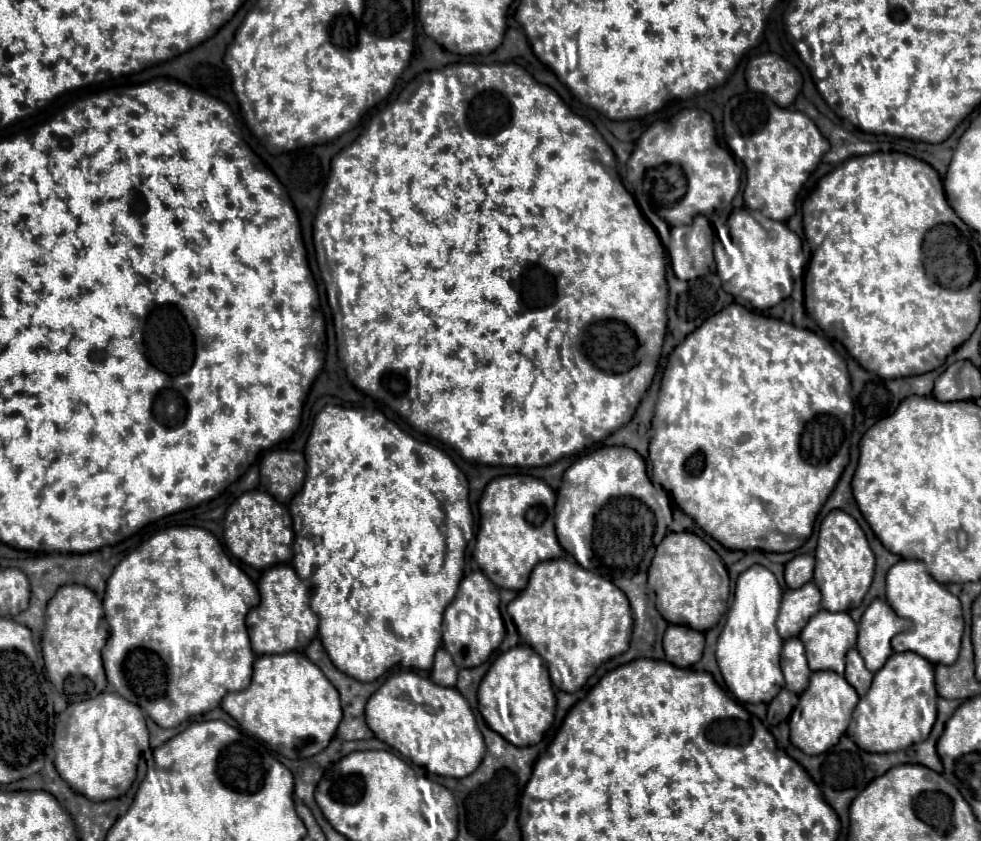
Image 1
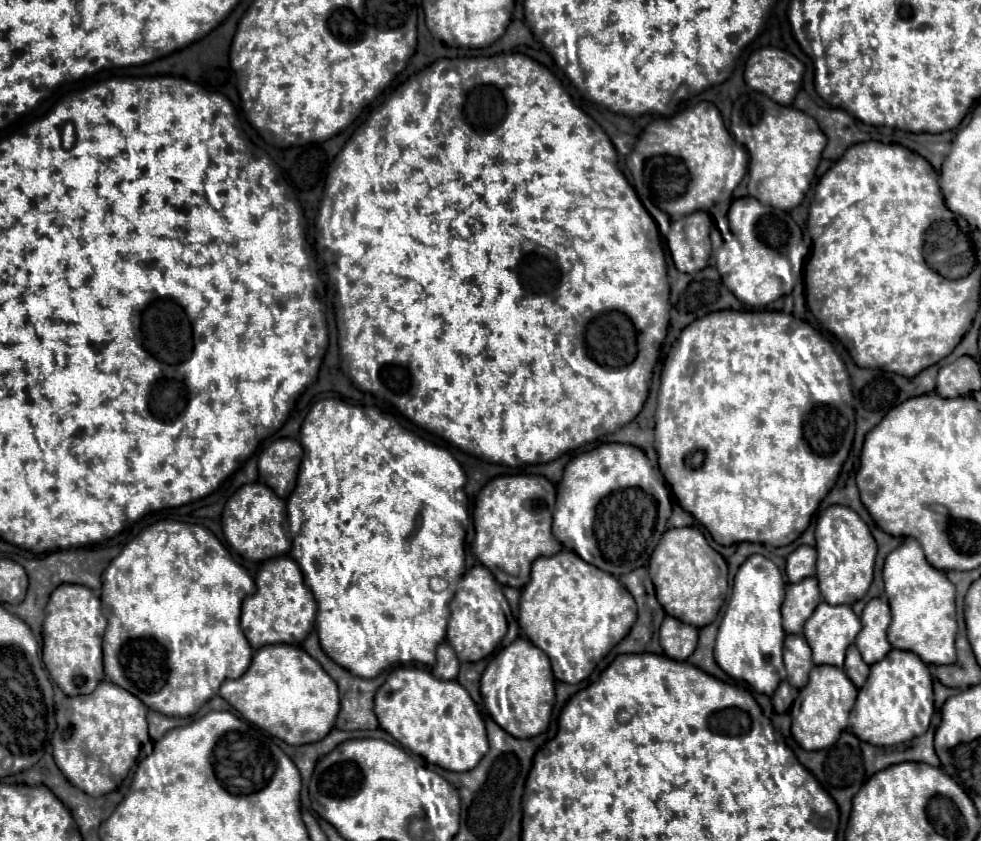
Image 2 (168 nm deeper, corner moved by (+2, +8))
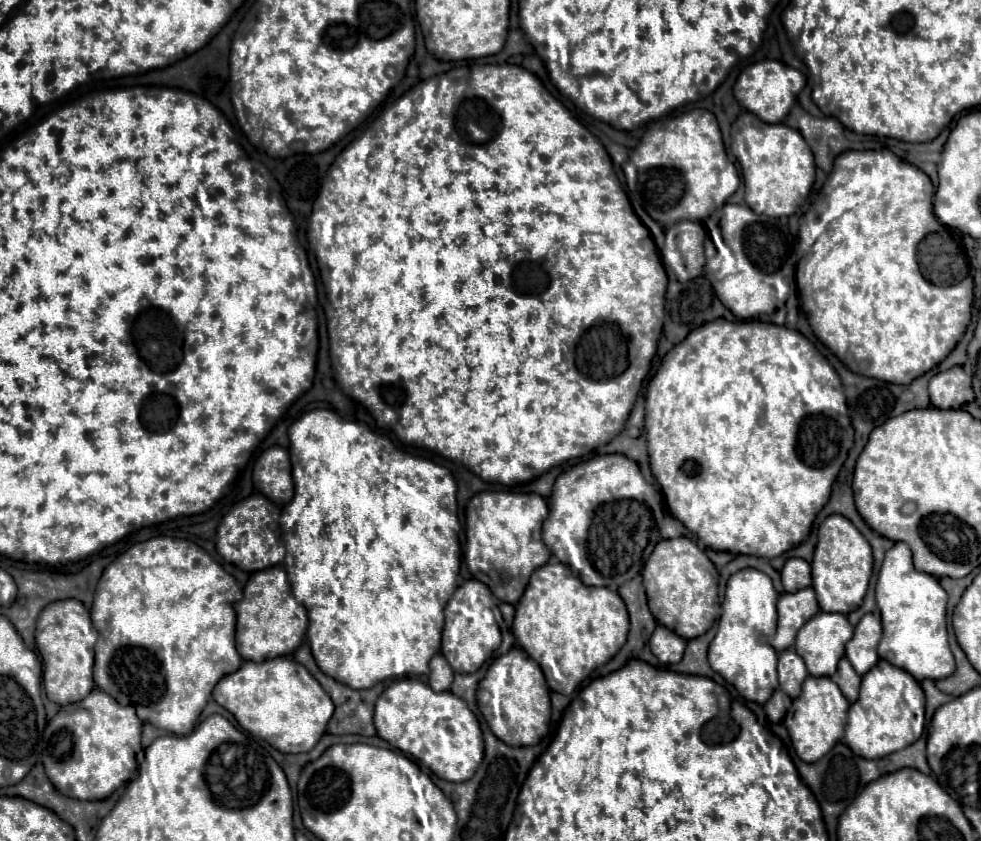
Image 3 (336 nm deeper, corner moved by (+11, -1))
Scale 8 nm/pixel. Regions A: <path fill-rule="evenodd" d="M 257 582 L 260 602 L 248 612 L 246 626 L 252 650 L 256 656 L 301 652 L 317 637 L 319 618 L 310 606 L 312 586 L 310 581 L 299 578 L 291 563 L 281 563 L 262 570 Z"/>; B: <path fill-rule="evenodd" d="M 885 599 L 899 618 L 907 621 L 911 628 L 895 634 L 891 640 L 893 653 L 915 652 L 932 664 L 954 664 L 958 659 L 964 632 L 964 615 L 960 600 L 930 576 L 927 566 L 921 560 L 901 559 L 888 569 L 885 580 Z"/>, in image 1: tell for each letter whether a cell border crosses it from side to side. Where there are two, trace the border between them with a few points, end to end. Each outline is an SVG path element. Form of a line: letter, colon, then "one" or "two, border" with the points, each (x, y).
A: one
B: one

